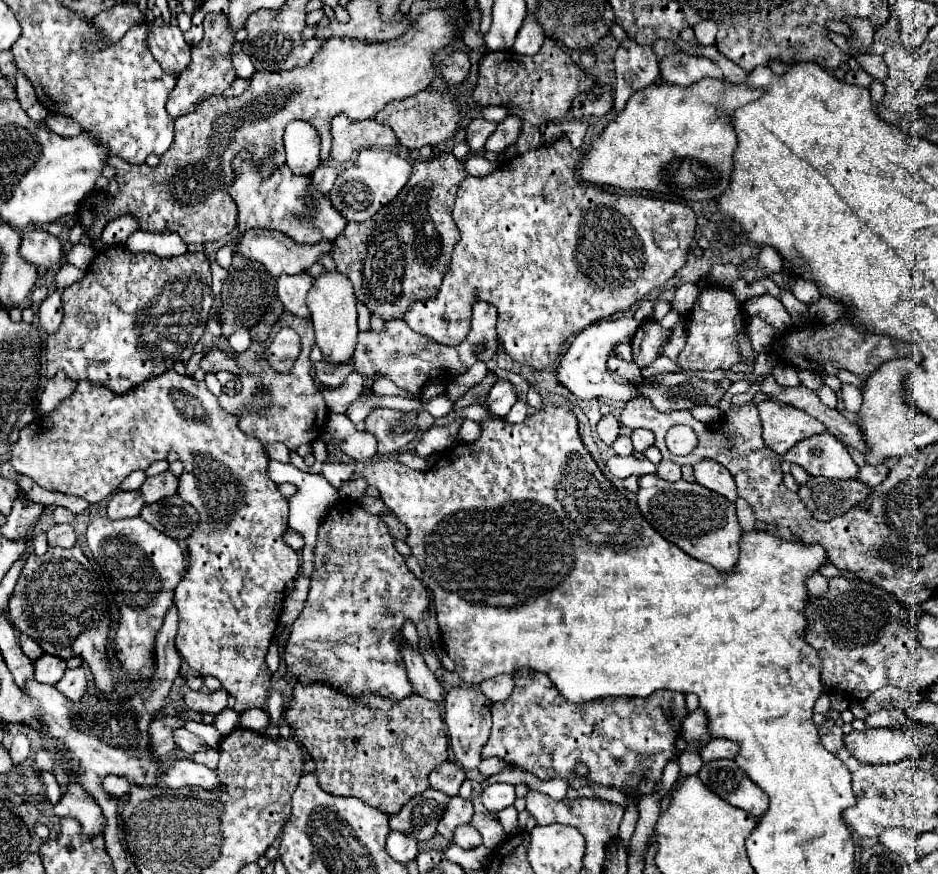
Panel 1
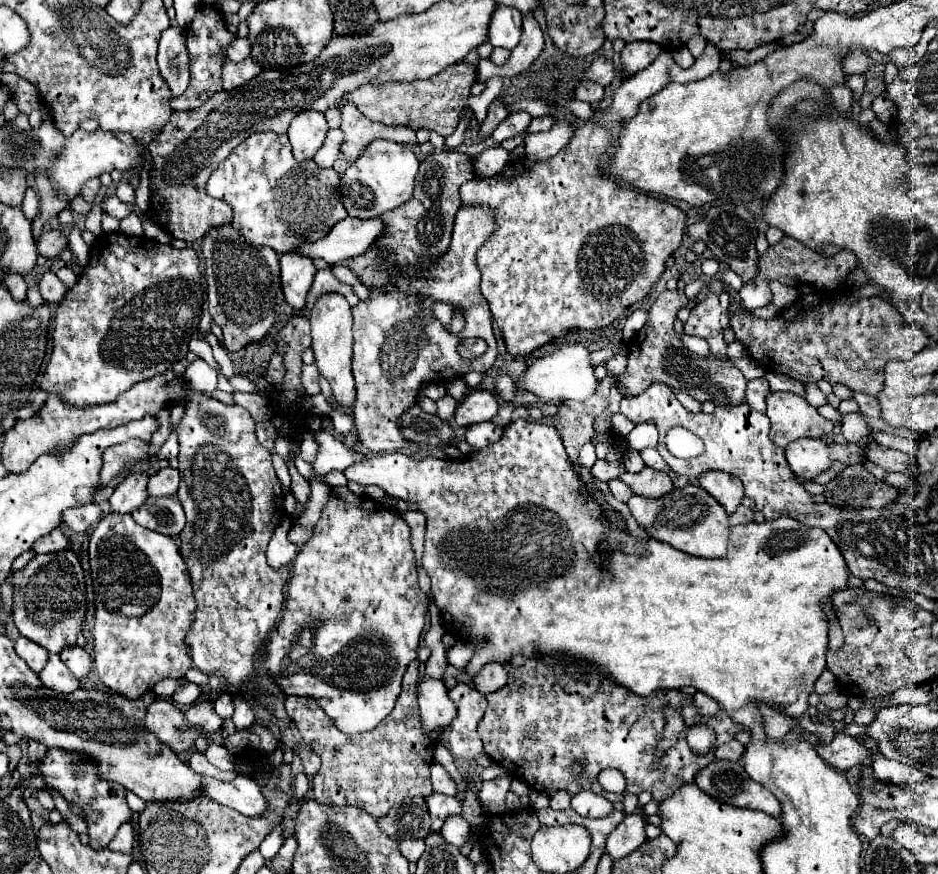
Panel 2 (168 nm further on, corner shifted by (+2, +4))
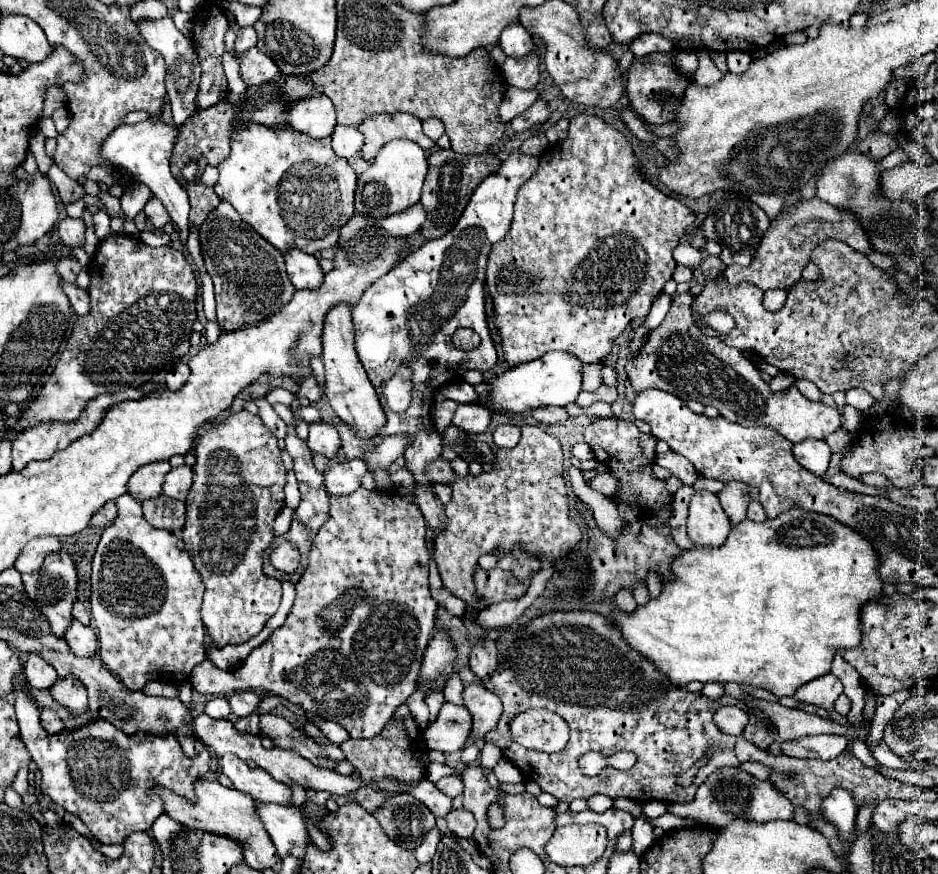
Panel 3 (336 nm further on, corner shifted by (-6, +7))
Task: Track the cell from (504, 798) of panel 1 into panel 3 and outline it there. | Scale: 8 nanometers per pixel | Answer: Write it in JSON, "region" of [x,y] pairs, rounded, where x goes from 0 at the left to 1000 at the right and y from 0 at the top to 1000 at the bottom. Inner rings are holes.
{"region":[[[536,867],[528,879],[526,879],[526,886],[530,888],[530,892],[534,897],[553,897],[558,895],[558,888],[555,883],[547,876],[547,872],[543,872],[541,867]]]}

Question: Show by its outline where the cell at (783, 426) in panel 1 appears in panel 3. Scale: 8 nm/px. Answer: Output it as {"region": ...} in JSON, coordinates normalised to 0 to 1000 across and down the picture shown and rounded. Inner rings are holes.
{"region":[[[737,334],[722,336],[709,368],[692,380],[692,389],[681,407],[666,419],[668,432],[679,451],[692,444],[703,444],[726,458],[743,458],[752,465],[762,465],[767,474],[779,483],[792,487],[822,487],[845,508],[860,501],[880,503],[886,494],[897,490],[897,476],[890,467],[860,458],[850,442],[841,442],[841,446],[835,449],[822,449],[807,421],[786,398],[775,396],[767,387],[747,382],[737,364],[739,343],[741,339]]]}

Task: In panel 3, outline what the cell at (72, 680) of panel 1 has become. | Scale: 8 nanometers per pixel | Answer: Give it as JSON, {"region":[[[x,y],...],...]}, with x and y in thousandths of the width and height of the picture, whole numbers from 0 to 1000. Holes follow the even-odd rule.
{"region":[[[78,709],[78,714],[69,723],[69,732],[76,739],[78,748],[82,748],[82,751],[99,753],[103,748],[103,728],[101,728],[99,719],[88,716],[82,709]]]}

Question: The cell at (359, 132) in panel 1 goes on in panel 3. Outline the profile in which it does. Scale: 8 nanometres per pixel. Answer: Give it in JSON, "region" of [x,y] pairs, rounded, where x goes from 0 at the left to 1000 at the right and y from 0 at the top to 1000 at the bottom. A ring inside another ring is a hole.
{"region":[[[402,130],[396,135],[389,135],[381,149],[389,156],[389,165],[385,169],[385,181],[398,183],[402,178],[402,172],[421,158],[434,158],[445,162],[449,169],[457,172],[464,162],[457,160],[449,149],[449,137],[438,130]]]}

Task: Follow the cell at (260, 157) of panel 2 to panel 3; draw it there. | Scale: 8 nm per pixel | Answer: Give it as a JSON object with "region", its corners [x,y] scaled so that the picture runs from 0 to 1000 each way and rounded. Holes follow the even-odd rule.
{"region":[[[265,142],[263,146],[255,146],[248,151],[246,176],[238,188],[233,188],[233,206],[227,217],[236,229],[244,231],[257,245],[257,249],[265,259],[270,259],[274,268],[278,268],[295,286],[302,286],[302,291],[312,284],[336,291],[340,286],[357,281],[364,259],[374,252],[378,243],[378,208],[378,195],[372,190],[370,183],[361,181],[353,172],[353,158],[336,160],[312,146],[291,149],[280,142]]]}

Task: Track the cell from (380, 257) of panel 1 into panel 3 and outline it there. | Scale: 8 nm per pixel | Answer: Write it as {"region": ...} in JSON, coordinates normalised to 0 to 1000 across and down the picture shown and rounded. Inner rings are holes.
{"region":[[[466,172],[457,176],[457,197],[451,213],[449,233],[455,240],[455,252],[451,256],[451,277],[474,270],[485,254],[491,249],[504,217],[526,197],[532,195],[532,181],[528,176],[489,176],[483,172]]]}

